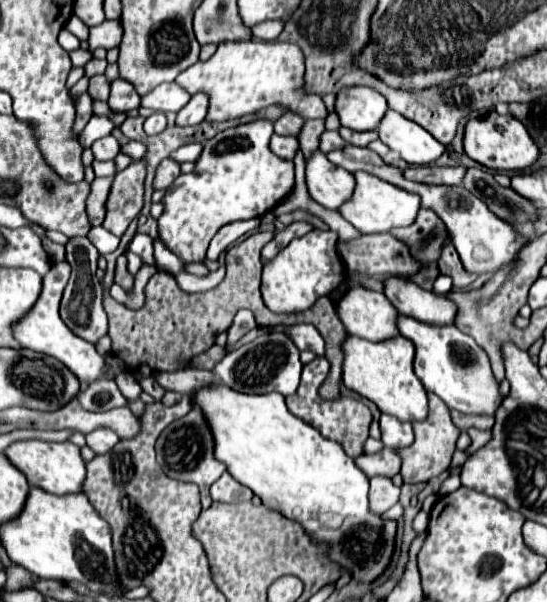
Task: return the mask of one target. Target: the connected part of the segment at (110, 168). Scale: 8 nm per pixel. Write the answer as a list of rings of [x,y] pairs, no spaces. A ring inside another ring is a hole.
[[[108,160],[108,162],[92,162],[92,166],[94,166],[94,174],[96,174],[98,178],[116,174],[116,162],[114,162],[114,160]]]

